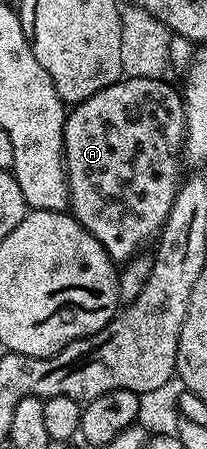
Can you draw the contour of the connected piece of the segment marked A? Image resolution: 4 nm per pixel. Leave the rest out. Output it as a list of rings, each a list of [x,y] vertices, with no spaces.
[[[123,77],[97,91],[97,95],[80,101],[67,114],[63,162],[67,165],[67,186],[71,196],[69,212],[85,231],[100,241],[115,263],[130,261],[158,238],[181,184],[179,165],[183,138],[187,135],[185,107],[182,92],[167,81],[157,77]]]

